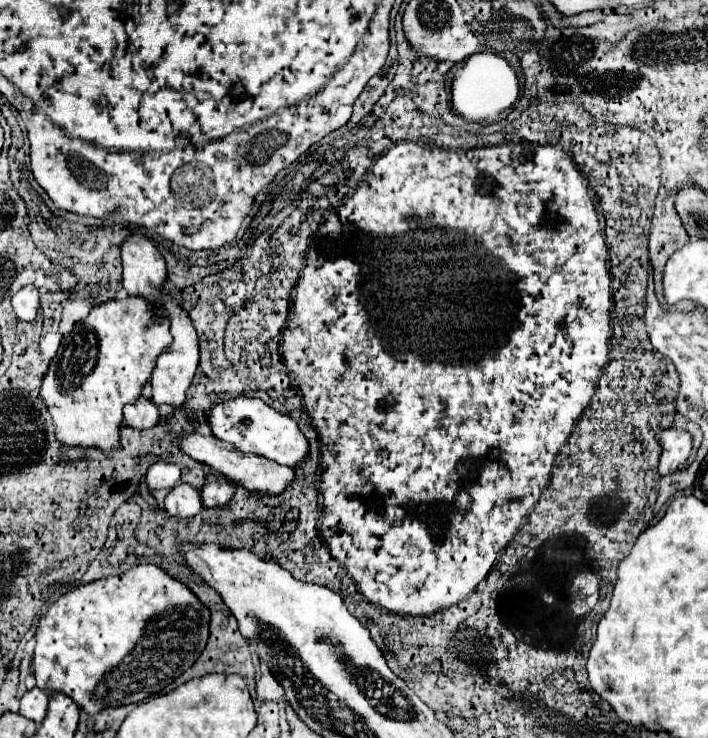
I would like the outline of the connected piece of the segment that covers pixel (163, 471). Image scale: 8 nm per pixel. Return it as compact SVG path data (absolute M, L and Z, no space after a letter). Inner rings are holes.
M156 462L146 472L148 488L174 488L180 480L180 466L170 462Z

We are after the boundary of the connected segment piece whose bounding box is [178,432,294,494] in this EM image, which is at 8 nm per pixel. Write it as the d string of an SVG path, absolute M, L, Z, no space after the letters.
M184 432L184 436L180 436L180 444L178 448L188 454L190 458L214 468L216 472L222 472L226 478L230 478L236 484L242 484L248 490L254 492L268 492L268 494L282 494L286 488L290 488L292 480L294 480L294 470L288 466L280 466L272 460L266 460L262 456L248 456L240 450L236 450L234 444L228 444L224 440L218 440L214 436L208 434L200 434L200 432Z

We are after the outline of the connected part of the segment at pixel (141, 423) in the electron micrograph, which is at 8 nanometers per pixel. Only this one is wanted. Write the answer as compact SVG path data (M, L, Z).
M140 398L136 400L136 404L128 404L124 406L124 422L130 428L138 428L138 430L148 430L152 426L156 426L158 422L158 408L156 404L152 404L152 400L148 398Z

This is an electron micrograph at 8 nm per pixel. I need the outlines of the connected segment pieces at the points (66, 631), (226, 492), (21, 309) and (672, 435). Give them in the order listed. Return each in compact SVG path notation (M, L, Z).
M144 564L120 576L82 584L60 596L38 622L32 668L40 690L46 694L64 692L84 712L96 714L104 708L118 708L160 694L198 660L208 636L210 612L198 596L162 568Z
M208 472L208 484L204 484L204 488L200 490L200 496L206 508L224 506L234 496L234 488L232 484L228 484L228 480L224 480L224 476Z
M24 286L20 292L12 296L12 308L18 316L18 320L32 322L38 312L38 288L36 286Z
M676 428L660 430L656 436L662 446L660 474L664 476L664 474L670 474L670 472L678 470L680 466L684 466L684 462L690 456L690 450L692 450L692 436L686 430L676 430Z

